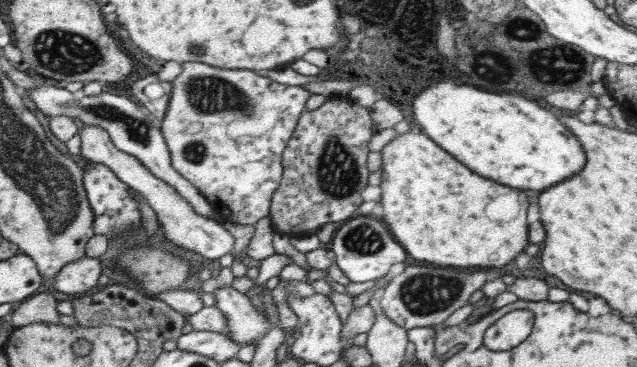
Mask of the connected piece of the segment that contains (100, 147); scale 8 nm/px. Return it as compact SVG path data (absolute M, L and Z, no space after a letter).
M86 123L83 130L80 131L80 137L80 152L83 158L88 161L95 160L96 163L104 163L104 165L114 170L118 178L137 190L146 199L155 213L157 222L162 226L166 243L180 247L182 250L192 251L192 253L209 260L218 260L219 257L232 249L234 238L220 223L198 215L173 187L160 179L156 179L154 173L146 168L143 161L140 161L131 153L118 149L105 129Z

